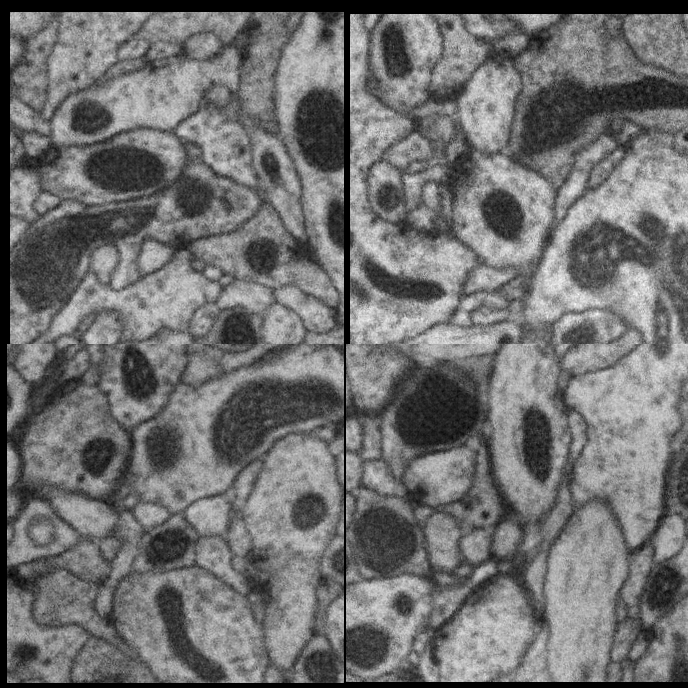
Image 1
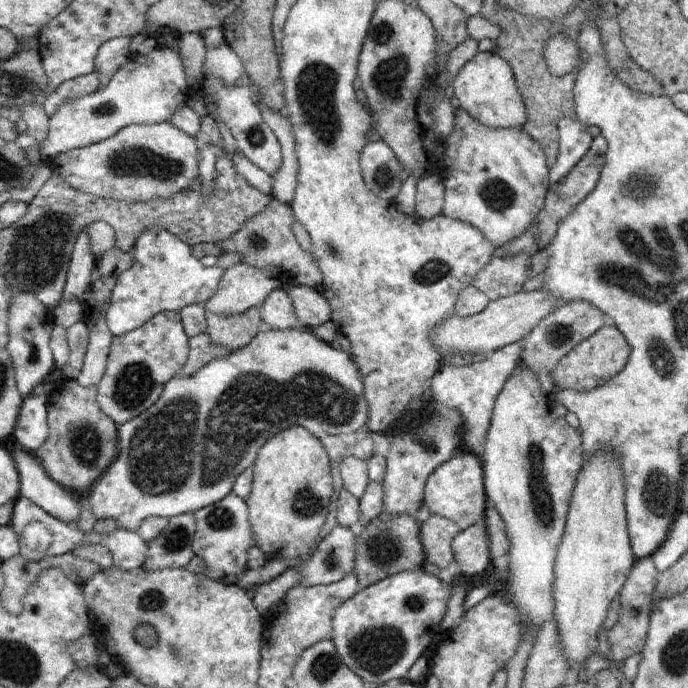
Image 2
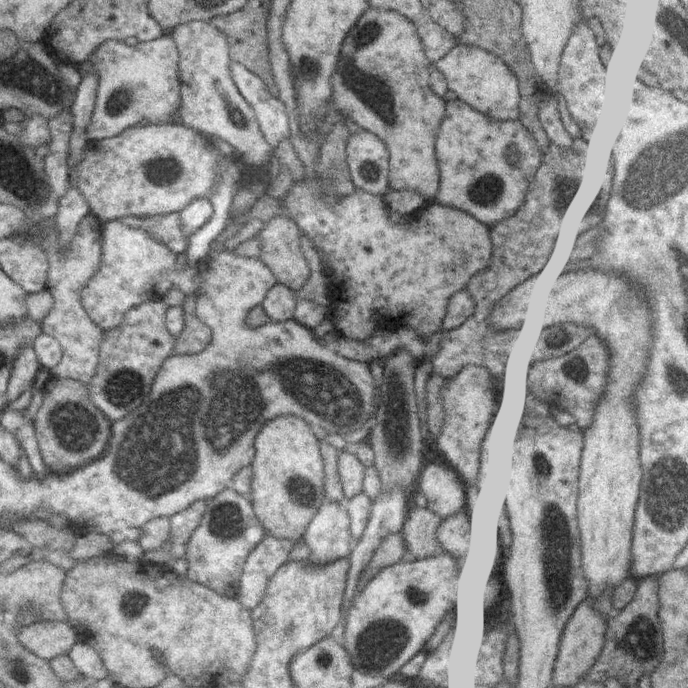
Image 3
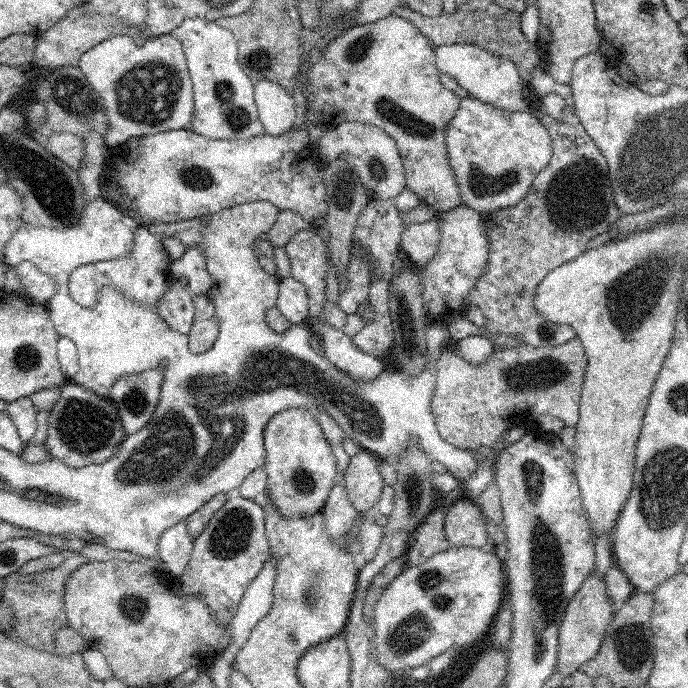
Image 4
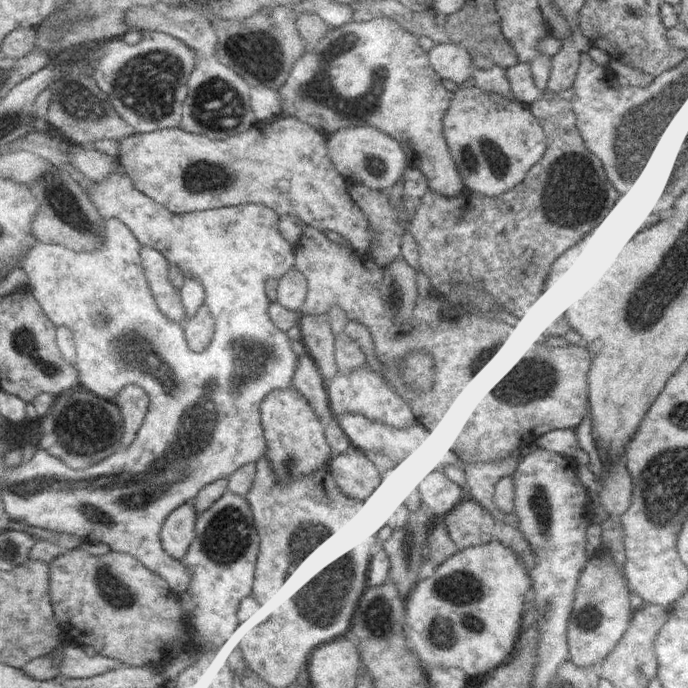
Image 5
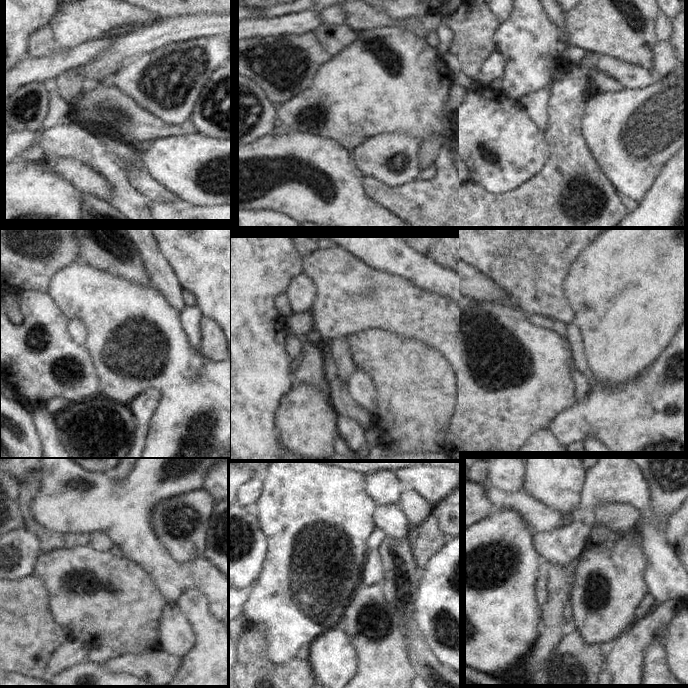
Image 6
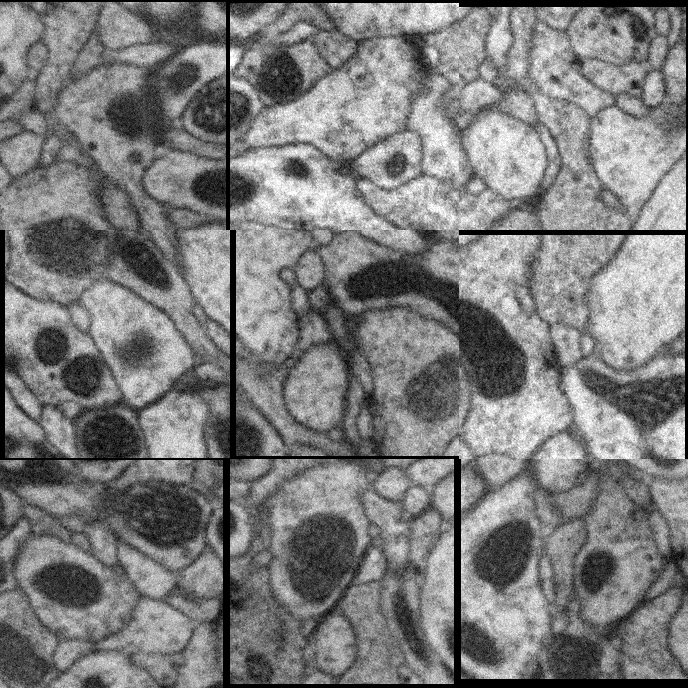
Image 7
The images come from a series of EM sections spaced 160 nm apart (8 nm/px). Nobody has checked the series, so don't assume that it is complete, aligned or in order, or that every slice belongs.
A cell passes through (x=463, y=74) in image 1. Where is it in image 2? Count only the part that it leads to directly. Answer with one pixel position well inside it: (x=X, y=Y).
(x=452, y=24)

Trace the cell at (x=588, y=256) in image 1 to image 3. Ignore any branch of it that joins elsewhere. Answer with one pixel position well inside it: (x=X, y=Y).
(x=667, y=225)

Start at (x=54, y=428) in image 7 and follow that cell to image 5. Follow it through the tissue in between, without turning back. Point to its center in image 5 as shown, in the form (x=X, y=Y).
(x=204, y=419)

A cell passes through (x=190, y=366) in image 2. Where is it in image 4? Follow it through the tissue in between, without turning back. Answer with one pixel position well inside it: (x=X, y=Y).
(x=204, y=332)

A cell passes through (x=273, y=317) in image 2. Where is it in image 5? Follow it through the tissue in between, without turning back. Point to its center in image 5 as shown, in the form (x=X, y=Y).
(x=292, y=289)

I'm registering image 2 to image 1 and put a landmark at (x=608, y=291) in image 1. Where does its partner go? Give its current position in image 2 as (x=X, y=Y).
(x=603, y=278)

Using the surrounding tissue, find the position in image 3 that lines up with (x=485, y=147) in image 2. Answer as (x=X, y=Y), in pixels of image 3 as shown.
(x=476, y=145)

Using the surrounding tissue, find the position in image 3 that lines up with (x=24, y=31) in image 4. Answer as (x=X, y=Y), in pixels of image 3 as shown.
(x=19, y=30)

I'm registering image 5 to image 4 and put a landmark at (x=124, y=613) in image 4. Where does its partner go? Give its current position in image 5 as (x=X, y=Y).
(x=117, y=607)

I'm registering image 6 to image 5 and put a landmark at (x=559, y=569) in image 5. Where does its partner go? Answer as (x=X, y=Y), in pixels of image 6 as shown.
(x=559, y=560)

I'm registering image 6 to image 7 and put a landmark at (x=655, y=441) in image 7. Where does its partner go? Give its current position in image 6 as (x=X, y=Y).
(x=654, y=428)

